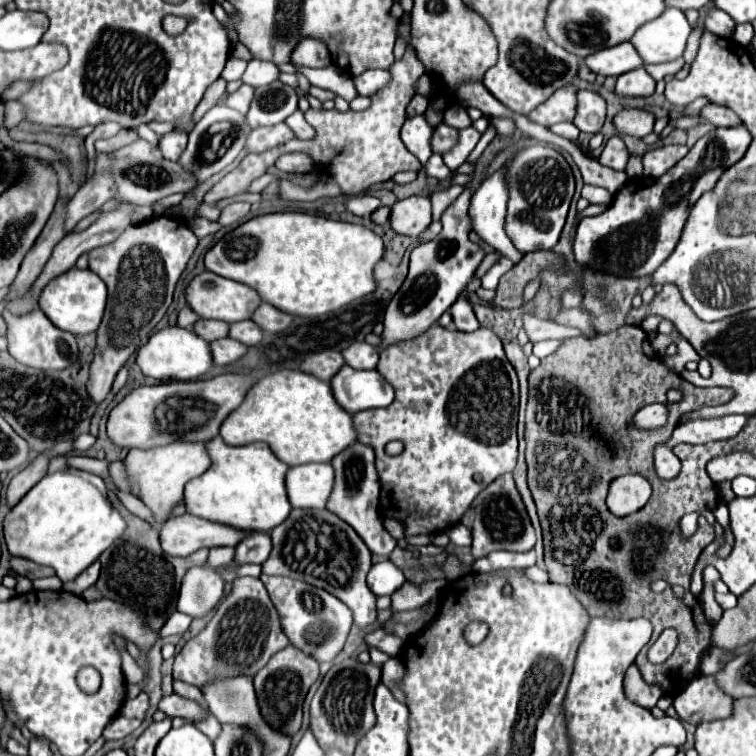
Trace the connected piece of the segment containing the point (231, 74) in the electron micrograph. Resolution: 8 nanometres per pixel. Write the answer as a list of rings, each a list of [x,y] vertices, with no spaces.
[[[230,59],[230,61],[226,63],[226,67],[224,67],[222,77],[224,77],[226,81],[240,79],[244,71],[246,71],[246,61],[242,61],[242,59]]]

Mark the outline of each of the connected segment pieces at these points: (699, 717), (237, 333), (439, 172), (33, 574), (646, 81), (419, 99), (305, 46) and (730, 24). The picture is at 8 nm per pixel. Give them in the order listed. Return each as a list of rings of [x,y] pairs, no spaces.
[[[716,675],[696,677],[688,687],[674,699],[674,709],[682,721],[700,725],[716,717],[732,715],[734,699],[728,697],[716,683]]]
[[[238,321],[230,325],[230,337],[244,345],[258,345],[264,337],[264,331],[254,321]]]
[[[432,153],[432,157],[430,157],[428,163],[424,165],[424,171],[426,171],[426,175],[438,177],[440,181],[450,175],[450,169],[444,165],[442,155],[438,155],[438,153]]]
[[[12,557],[10,559],[10,569],[16,571],[18,575],[28,577],[28,579],[38,579],[38,577],[50,577],[50,575],[54,575],[54,569],[42,567],[38,563],[32,563],[32,561],[22,559],[22,557]]]
[[[640,67],[634,71],[628,71],[618,77],[618,87],[614,89],[620,97],[650,97],[654,93],[656,81]]]
[[[418,93],[418,95],[414,95],[414,99],[410,101],[406,113],[408,113],[408,117],[412,117],[412,115],[422,115],[422,113],[426,111],[426,107],[428,107],[428,97],[424,97],[424,95]]]
[[[304,37],[292,51],[292,63],[304,67],[326,67],[332,63],[332,59],[328,47],[324,47],[324,41]]]
[[[712,9],[706,17],[706,29],[716,33],[718,37],[724,37],[724,39],[730,37],[732,39],[736,23],[732,21],[732,17],[728,17],[728,13],[724,13],[720,9]]]

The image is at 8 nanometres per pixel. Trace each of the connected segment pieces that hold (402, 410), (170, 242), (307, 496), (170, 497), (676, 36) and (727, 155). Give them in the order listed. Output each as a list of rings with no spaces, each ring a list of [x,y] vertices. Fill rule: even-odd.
[[[434,323],[424,335],[418,335],[414,339],[408,341],[400,341],[396,345],[386,347],[384,351],[380,351],[380,363],[376,367],[376,371],[380,371],[386,381],[394,387],[396,391],[396,399],[392,405],[384,407],[384,409],[366,409],[354,415],[354,425],[358,431],[358,441],[364,445],[370,445],[376,451],[376,467],[378,467],[378,475],[380,475],[380,513],[382,517],[396,517],[400,521],[406,523],[406,535],[428,535],[428,533],[440,533],[442,529],[454,525],[460,521],[460,517],[466,513],[466,509],[470,507],[470,503],[474,501],[474,497],[480,493],[480,489],[488,483],[492,483],[496,477],[500,477],[502,473],[514,471],[516,467],[516,455],[518,455],[518,439],[516,439],[516,423],[518,423],[518,377],[516,371],[512,367],[512,363],[506,359],[504,347],[500,337],[486,327],[480,327],[472,333],[462,333],[462,331],[448,331],[446,327],[440,327],[438,323]],[[392,439],[398,439],[404,443],[404,451],[398,457],[390,457],[384,453],[384,445]],[[474,475],[482,477],[482,483],[474,481]]]
[[[160,215],[140,225],[130,225],[116,239],[116,243],[96,247],[88,253],[90,271],[100,275],[108,287],[108,305],[102,325],[96,331],[98,349],[90,365],[88,381],[88,393],[96,403],[106,399],[120,367],[138,347],[148,341],[158,321],[166,315],[176,281],[186,269],[196,247],[198,237],[182,217]]]
[[[306,463],[290,467],[288,497],[300,509],[324,509],[334,485],[334,469],[330,463]]]
[[[174,441],[174,443],[168,443],[164,447],[130,449],[130,453],[126,455],[124,463],[126,463],[128,479],[132,485],[132,493],[136,497],[140,497],[154,511],[154,517],[158,521],[166,521],[172,507],[182,499],[184,485],[190,479],[202,475],[212,465],[212,459],[208,457],[206,445],[208,445],[208,441],[200,441],[200,443]]]
[[[666,9],[656,21],[644,23],[630,43],[644,63],[668,63],[684,55],[692,27],[680,9]]]
[[[718,127],[700,137],[688,155],[662,177],[628,179],[604,213],[584,217],[576,227],[576,263],[584,269],[602,271],[616,277],[652,275],[680,241],[690,207],[702,193],[714,189],[722,173],[744,157],[750,143],[752,135],[746,127]]]

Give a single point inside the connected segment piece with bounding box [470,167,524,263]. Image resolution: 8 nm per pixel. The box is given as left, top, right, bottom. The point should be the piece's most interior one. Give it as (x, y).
(488, 210)

